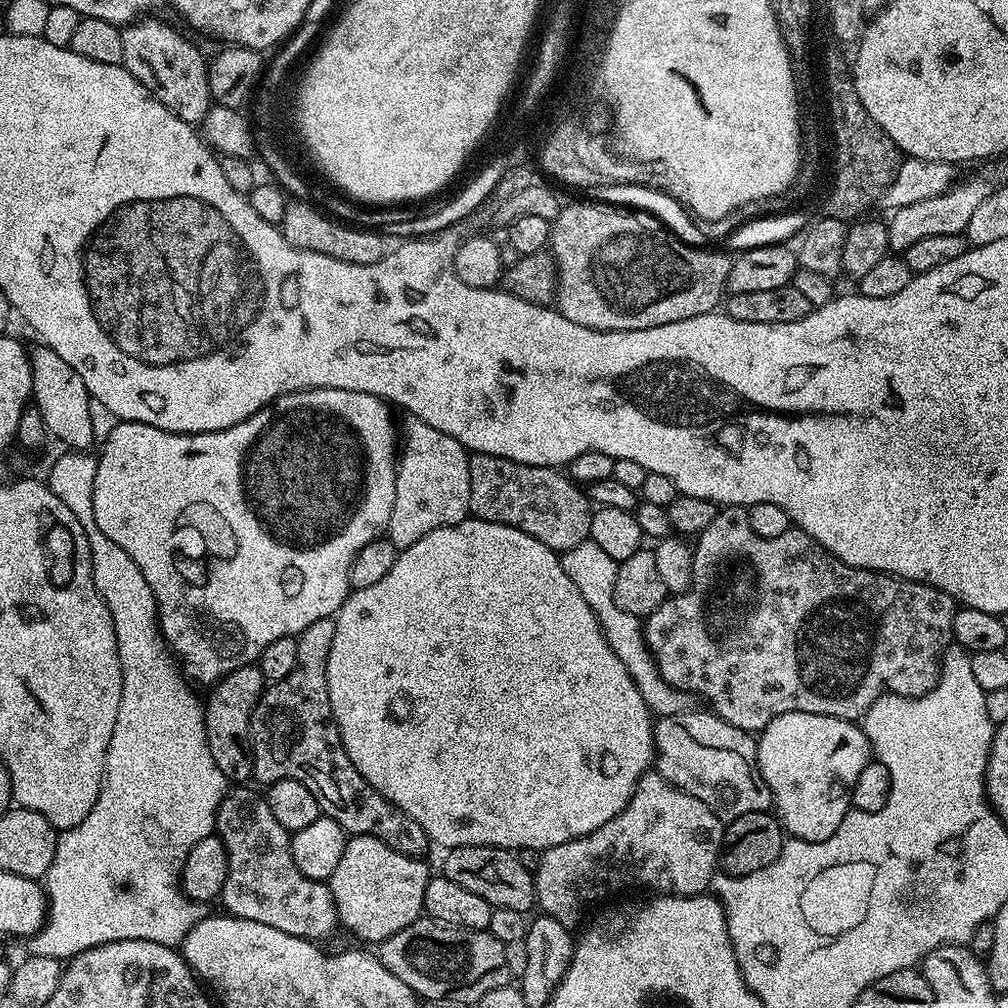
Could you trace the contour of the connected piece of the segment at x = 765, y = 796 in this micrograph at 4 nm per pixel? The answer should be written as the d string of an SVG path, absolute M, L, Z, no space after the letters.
M711 710L688 711L659 717L653 723L655 771L678 790L698 798L698 802L706 802L721 821L731 822L742 818L742 814L769 811L774 803L770 786L766 786L766 778L760 773L753 733L730 726L730 722Z

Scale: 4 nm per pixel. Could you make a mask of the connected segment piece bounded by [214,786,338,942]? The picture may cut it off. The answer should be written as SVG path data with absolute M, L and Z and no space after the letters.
M236 786L225 795L216 811L215 835L226 846L228 855L228 873L222 886L218 900L224 903L223 911L229 916L246 918L250 922L262 922L262 926L274 926L274 930L282 930L291 936L300 936L313 942L323 941L323 936L331 934L338 928L338 917L332 891L322 880L311 880L294 866L292 853L292 838L290 833L274 818L267 799L256 792L251 792L248 786Z

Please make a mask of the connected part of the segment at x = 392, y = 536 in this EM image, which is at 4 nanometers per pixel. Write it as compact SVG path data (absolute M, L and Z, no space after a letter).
M415 418L402 424L402 451L396 465L394 486L394 510L390 510L390 522L386 538L397 550L414 546L418 538L426 538L430 530L460 524L469 519L470 466L469 451L450 434L426 426Z

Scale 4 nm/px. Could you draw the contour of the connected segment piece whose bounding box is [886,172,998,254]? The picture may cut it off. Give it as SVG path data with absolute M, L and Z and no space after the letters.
M980 172L977 176L968 176L957 179L948 191L938 194L938 198L926 198L926 202L914 202L914 206L902 206L887 217L888 247L893 253L902 254L918 238L934 238L937 234L954 234L955 236L967 233L970 218L986 198L996 191L998 179L992 172Z

